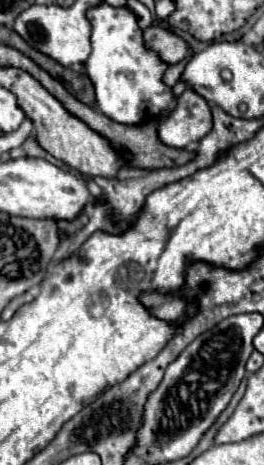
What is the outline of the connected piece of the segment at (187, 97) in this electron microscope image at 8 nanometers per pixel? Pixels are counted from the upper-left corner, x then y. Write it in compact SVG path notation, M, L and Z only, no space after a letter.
M191 87L183 91L175 111L159 123L159 139L169 147L199 143L213 127L209 103Z

